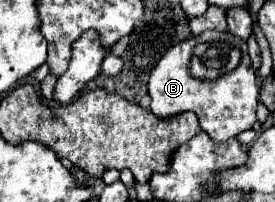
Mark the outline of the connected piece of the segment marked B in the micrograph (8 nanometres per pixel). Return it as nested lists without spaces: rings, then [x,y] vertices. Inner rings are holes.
[[[207,31],[199,37],[191,37],[187,41],[181,41],[173,45],[157,63],[157,67],[151,71],[149,77],[149,97],[151,97],[151,113],[155,117],[169,119],[173,115],[193,111],[199,119],[201,129],[211,137],[211,141],[221,143],[231,137],[237,137],[239,133],[247,131],[253,127],[257,121],[257,97],[259,97],[259,85],[257,77],[251,69],[249,53],[247,53],[247,43],[243,39],[231,35],[231,33],[219,33],[219,31]],[[199,43],[207,43],[213,47],[223,47],[223,51],[233,51],[237,49],[241,53],[239,63],[231,69],[221,73],[217,79],[197,79],[191,75],[191,57],[193,49]]]

